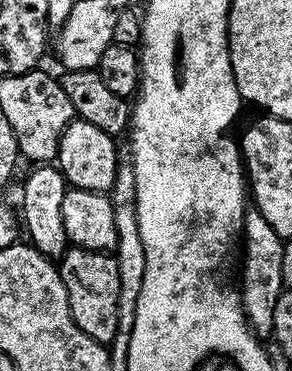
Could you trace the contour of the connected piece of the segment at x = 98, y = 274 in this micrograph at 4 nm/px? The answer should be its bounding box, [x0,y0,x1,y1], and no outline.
[58,247,120,346]

